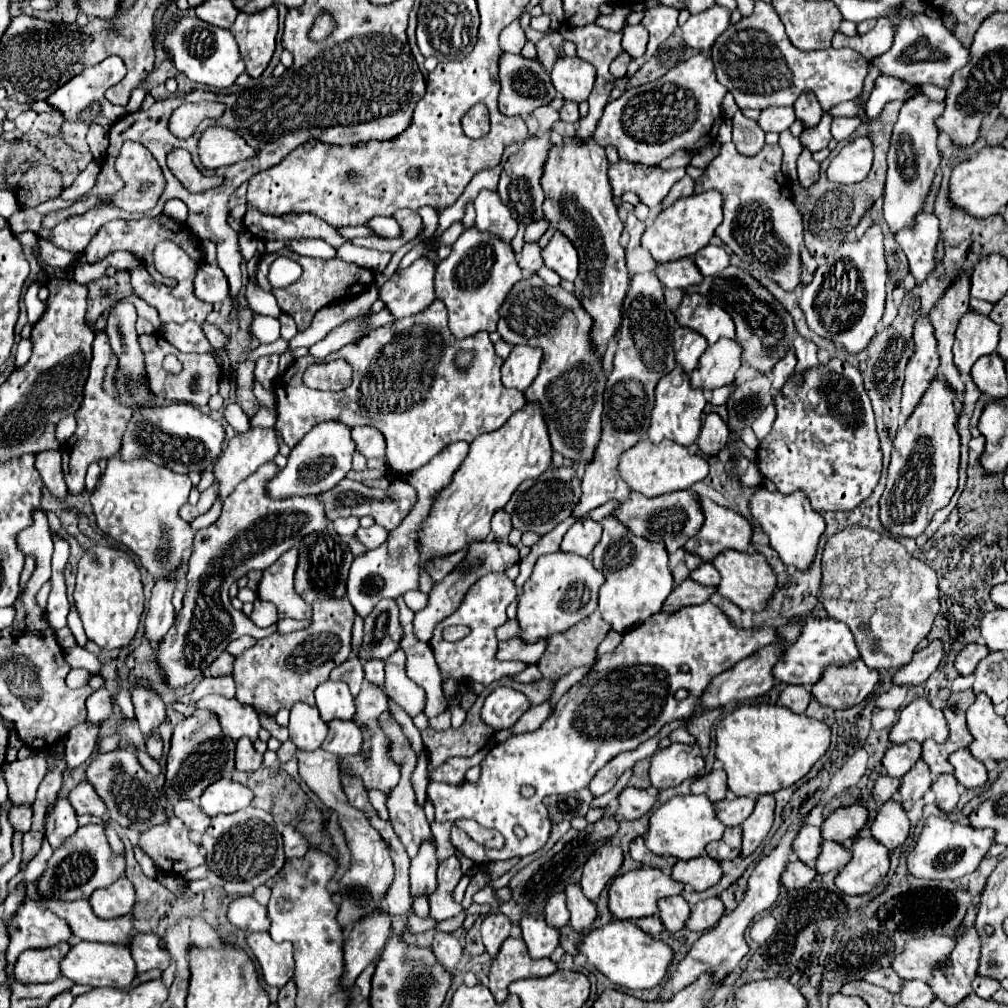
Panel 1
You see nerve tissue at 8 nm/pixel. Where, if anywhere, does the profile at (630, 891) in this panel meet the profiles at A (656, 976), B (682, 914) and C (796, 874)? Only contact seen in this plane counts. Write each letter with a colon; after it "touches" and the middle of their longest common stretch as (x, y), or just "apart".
A: touches (625, 919)
B: touches (665, 898)
C: apart

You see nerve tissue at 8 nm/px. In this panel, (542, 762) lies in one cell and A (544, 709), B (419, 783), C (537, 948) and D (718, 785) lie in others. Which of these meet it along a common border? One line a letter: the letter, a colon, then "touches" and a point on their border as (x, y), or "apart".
A: touches (526, 732)
B: touches (427, 789)
C: apart
D: apart

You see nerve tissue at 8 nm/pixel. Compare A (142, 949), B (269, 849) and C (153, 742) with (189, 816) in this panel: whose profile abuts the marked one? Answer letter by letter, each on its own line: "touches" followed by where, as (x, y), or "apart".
A: apart
B: touches (207, 828)
C: apart

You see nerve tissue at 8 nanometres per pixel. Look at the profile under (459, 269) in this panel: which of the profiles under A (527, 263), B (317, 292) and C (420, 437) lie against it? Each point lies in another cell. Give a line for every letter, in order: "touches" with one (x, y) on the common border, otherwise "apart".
A: touches (520, 267)
B: apart
C: touches (448, 325)

